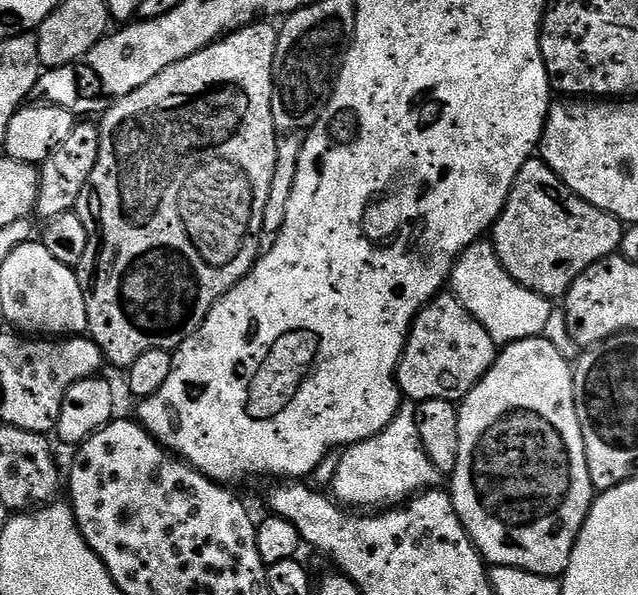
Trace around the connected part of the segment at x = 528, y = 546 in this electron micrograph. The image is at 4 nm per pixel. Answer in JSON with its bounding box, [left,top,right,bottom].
[451,338,595,578]

